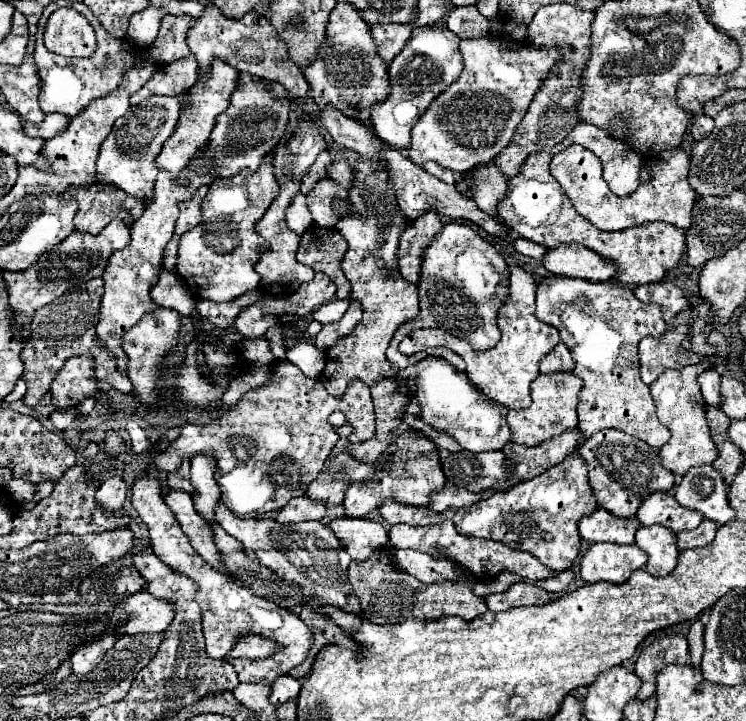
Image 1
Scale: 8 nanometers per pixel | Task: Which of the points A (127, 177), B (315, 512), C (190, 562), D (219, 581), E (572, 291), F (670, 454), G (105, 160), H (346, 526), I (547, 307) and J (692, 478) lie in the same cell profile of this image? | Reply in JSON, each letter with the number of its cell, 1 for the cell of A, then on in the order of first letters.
{"A":1,"B":2,"C":3,"D":3,"E":4,"F":5,"G":1,"H":6,"I":4,"J":7}

